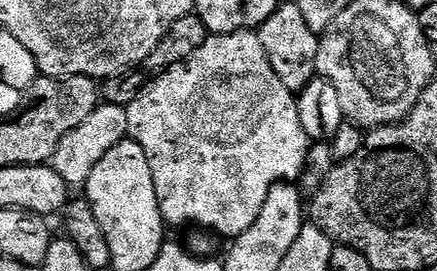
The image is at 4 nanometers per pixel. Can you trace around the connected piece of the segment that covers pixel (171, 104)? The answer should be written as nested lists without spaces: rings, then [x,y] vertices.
[[[236,30],[234,34],[214,34],[206,38],[205,43],[190,58],[158,73],[154,78],[157,79],[150,86],[148,83],[127,108],[127,124],[129,137],[139,144],[139,148],[143,148],[143,153],[147,155],[147,164],[151,164],[151,180],[155,180],[155,196],[159,196],[159,208],[166,227],[198,222],[201,225],[198,227],[208,228],[217,236],[222,234],[226,240],[237,238],[255,224],[263,208],[263,200],[267,200],[267,192],[271,192],[273,186],[289,184],[300,179],[303,172],[311,140],[307,132],[303,132],[294,91],[289,90],[287,84],[279,80],[279,76],[275,76],[275,68],[271,68],[263,44],[259,44],[256,33],[251,30]]]

